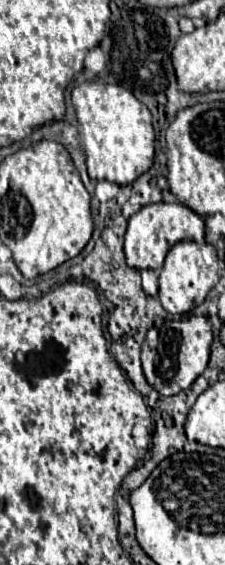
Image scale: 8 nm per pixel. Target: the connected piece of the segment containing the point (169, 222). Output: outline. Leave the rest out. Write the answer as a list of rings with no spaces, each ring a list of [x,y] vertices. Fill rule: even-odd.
[[[180,202],[148,204],[142,210],[138,210],[128,222],[126,240],[124,240],[126,264],[136,270],[146,270],[146,268],[160,270],[168,250],[182,240],[194,240],[194,242],[204,240],[204,218]]]

